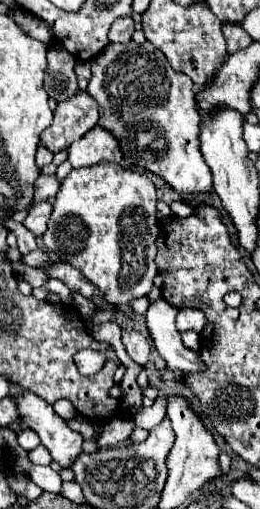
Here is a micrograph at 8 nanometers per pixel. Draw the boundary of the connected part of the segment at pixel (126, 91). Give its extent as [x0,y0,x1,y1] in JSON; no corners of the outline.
[88,43,212,195]

